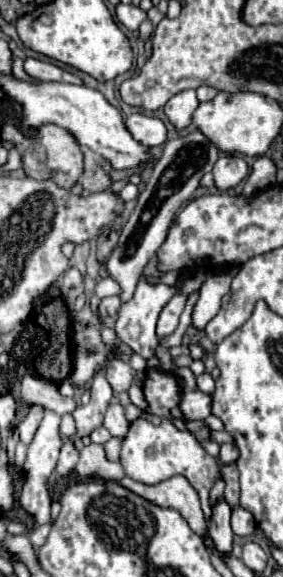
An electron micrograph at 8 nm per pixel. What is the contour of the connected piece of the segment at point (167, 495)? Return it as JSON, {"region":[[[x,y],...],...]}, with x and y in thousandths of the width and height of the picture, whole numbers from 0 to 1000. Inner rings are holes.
{"region":[[[618,823],[597,834],[569,834],[555,841],[512,841],[463,827],[435,827],[420,837],[562,879],[597,879],[597,882],[633,886],[640,896],[668,906],[668,913],[717,934],[724,948],[731,951],[753,948],[753,941],[746,941],[753,934],[739,927],[731,899],[710,886],[696,851],[668,841],[668,834],[647,823]]]}

